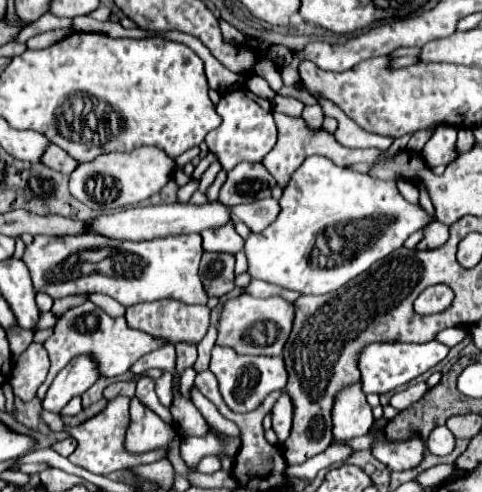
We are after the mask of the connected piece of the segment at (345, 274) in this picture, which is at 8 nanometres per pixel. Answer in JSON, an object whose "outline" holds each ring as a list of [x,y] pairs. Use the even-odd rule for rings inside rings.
{"outline":[[[309,156],[295,170],[293,182],[289,182],[289,186],[283,190],[279,204],[281,212],[277,220],[263,232],[253,232],[245,240],[249,274],[251,278],[297,290],[301,294],[327,294],[341,288],[365,272],[373,262],[401,248],[413,232],[431,222],[429,214],[421,206],[407,202],[393,182],[381,182],[351,168],[341,168],[325,156]],[[361,218],[369,218],[381,228],[379,236],[371,238],[367,244],[367,250],[357,250],[351,260],[345,260],[333,268],[319,268],[311,264],[311,252],[317,236],[323,234],[323,230]]]}

